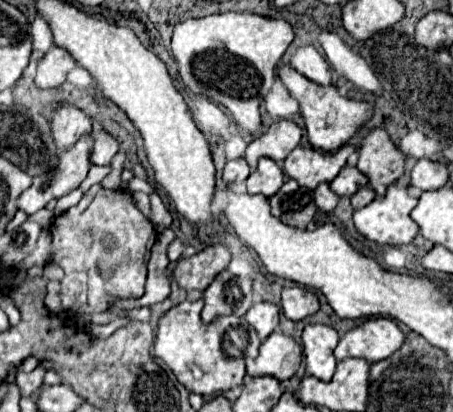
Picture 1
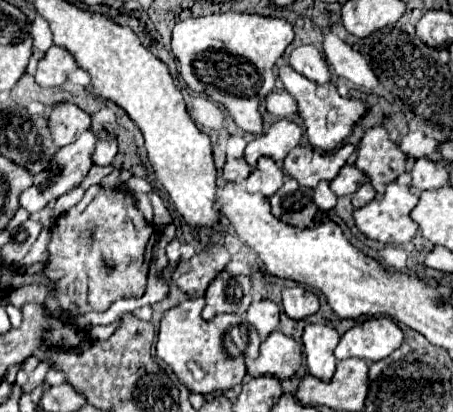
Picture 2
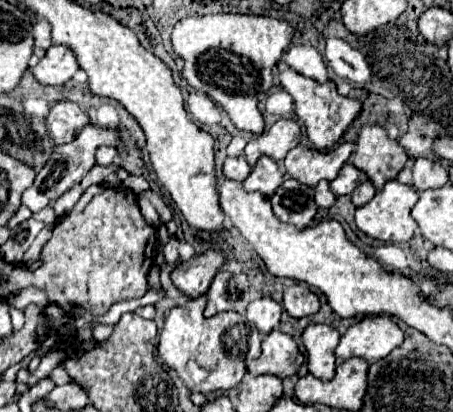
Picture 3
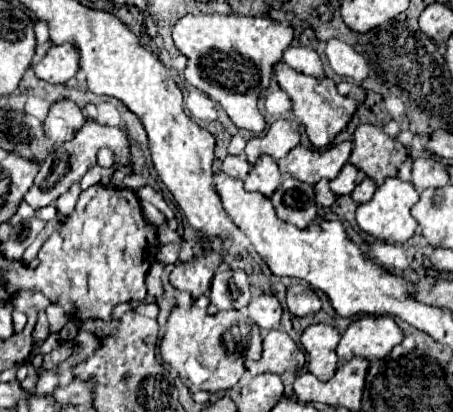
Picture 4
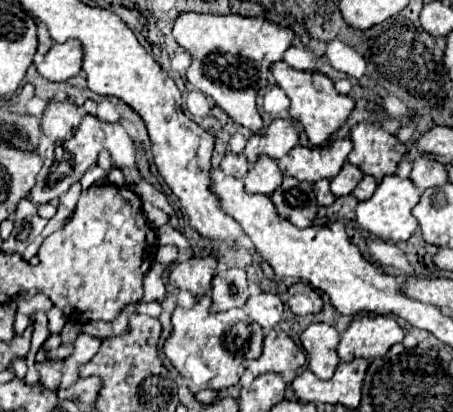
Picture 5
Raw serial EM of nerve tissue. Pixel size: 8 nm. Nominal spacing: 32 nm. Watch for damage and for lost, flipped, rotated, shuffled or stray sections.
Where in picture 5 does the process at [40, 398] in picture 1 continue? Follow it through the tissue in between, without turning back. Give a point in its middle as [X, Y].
[86, 390]

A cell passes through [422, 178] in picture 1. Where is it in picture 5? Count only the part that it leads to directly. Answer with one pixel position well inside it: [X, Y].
[427, 173]

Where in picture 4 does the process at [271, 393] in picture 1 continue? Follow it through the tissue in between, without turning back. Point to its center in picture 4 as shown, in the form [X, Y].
[258, 398]

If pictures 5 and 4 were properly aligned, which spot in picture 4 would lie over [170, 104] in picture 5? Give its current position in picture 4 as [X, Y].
[170, 104]

